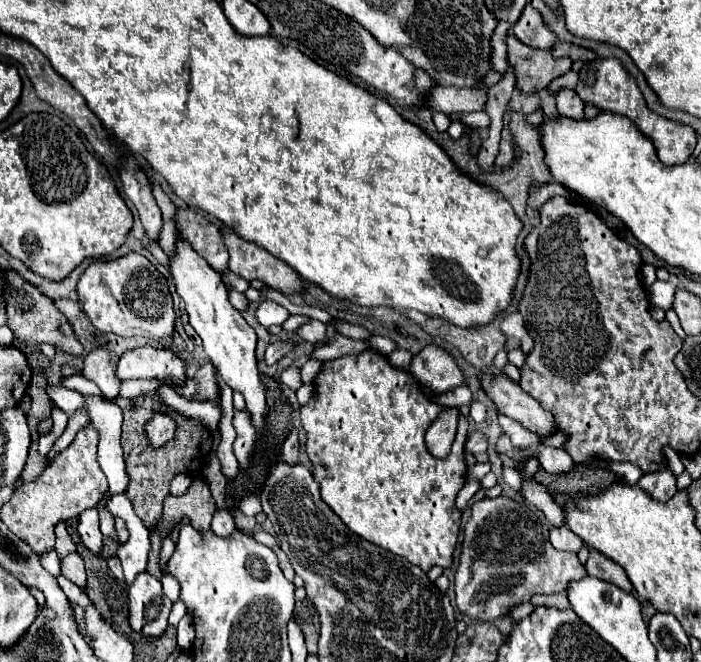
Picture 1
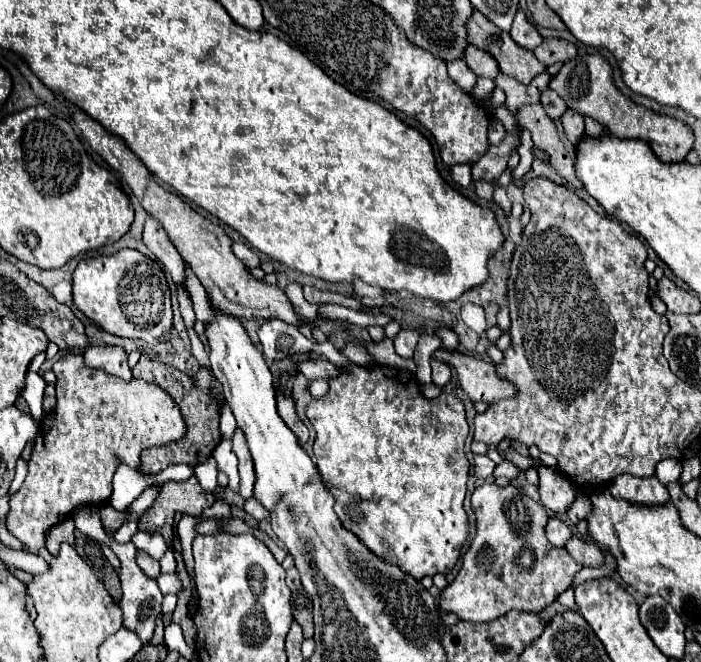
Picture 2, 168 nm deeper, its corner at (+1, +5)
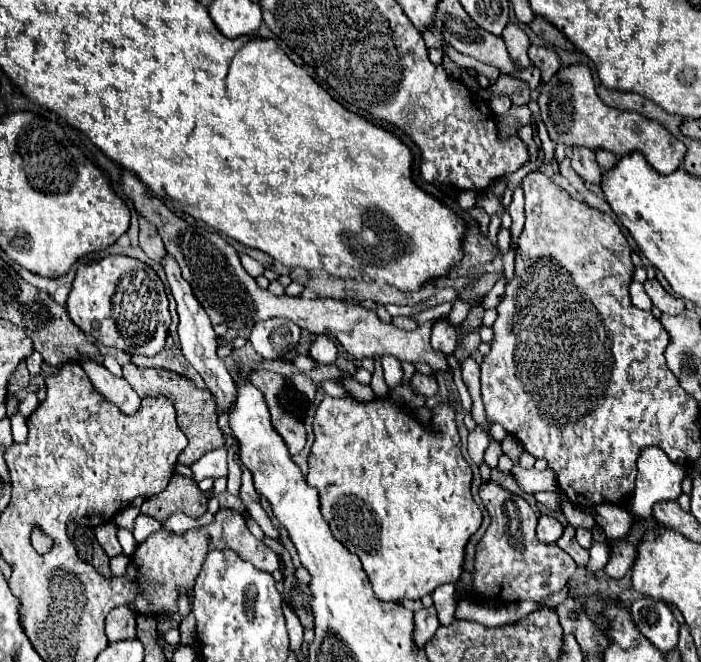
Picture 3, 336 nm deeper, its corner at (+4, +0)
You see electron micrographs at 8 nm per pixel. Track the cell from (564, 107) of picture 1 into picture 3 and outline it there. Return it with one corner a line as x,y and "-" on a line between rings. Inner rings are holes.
572,150
572,168
590,184
598,184
604,174
592,150

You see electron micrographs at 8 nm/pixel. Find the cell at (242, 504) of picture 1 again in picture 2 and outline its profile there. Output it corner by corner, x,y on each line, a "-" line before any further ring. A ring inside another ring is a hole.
225,439
217,445
217,449
213,451
213,457
219,465
221,471
225,471
225,475
229,477
229,489
233,489
235,493
239,493
239,475
237,475
237,457
231,449
231,439

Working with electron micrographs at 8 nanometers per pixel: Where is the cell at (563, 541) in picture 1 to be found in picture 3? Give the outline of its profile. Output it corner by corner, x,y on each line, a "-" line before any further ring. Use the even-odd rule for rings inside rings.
540,516
538,518
538,540
542,540
544,544
550,544
550,542
556,542
564,532
564,526
560,520
552,518
552,516

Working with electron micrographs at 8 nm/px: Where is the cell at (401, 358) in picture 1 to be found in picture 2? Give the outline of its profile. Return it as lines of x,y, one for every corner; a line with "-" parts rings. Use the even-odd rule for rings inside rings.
403,329
395,339
395,351
399,357
403,359
411,359
413,353
415,353
415,347
417,347
417,341
419,341
419,331
417,329

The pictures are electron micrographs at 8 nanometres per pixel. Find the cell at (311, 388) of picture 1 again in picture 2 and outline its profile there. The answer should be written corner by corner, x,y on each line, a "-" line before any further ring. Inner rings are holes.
325,379
311,381
311,383
309,383
309,387
307,387
307,391
311,393
311,397
313,397
313,399
321,399
321,397
327,393
327,389
329,389
329,385
327,385
327,381
325,381

